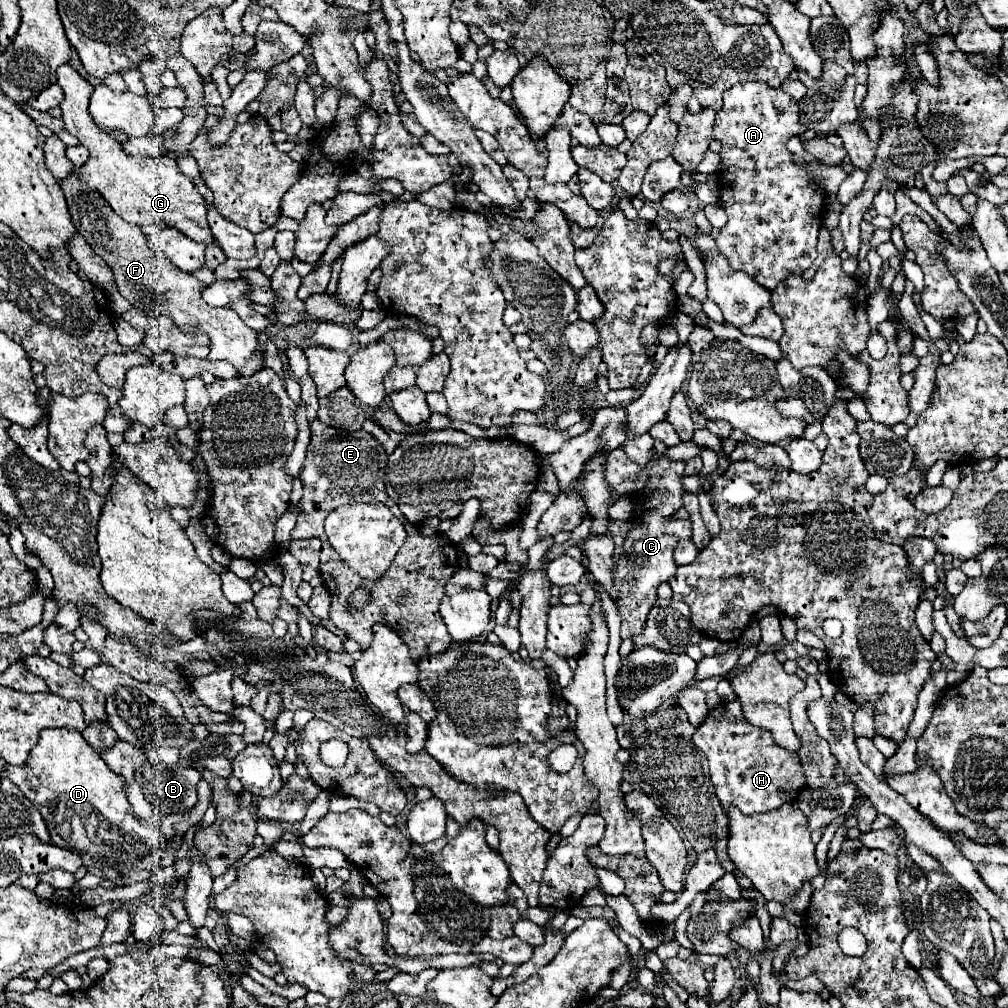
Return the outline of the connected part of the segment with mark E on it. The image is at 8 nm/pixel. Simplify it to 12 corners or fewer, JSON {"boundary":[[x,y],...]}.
{"boundary":[[315,420],[295,540],[343,504],[383,502],[387,454]]}

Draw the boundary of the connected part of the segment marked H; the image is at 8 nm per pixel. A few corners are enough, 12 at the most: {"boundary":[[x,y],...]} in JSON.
{"boundary":[[721,702],[695,730],[725,812],[795,802],[797,752]]}

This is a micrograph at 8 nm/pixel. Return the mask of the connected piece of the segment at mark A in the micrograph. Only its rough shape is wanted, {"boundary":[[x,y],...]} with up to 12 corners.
{"boundary":[[781,88],[723,94],[715,138],[733,270],[773,290],[803,274],[825,192],[785,144]]}

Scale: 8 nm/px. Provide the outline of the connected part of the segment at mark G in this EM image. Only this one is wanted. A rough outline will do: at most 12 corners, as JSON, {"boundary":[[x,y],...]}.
{"boundary":[[57,70],[77,170],[147,236],[209,246],[207,208],[171,156],[129,156],[89,116],[93,86]]}

